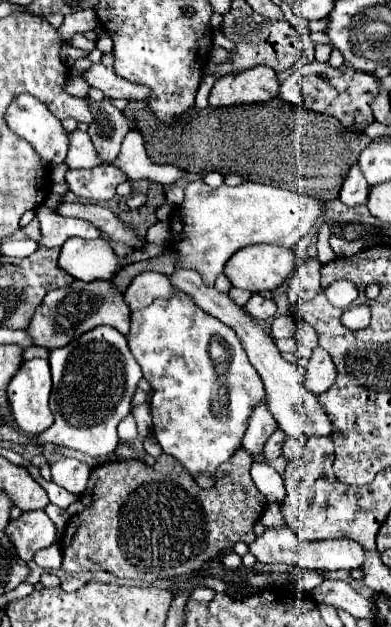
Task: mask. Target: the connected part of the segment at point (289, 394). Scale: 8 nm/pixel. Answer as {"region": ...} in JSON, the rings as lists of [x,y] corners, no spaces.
{"region":[[[176,268],[168,278],[170,278],[172,286],[182,288],[204,312],[208,312],[210,316],[216,316],[226,326],[232,326],[232,330],[238,334],[242,348],[248,354],[250,364],[256,368],[256,372],[260,374],[260,378],[264,382],[268,410],[276,418],[280,430],[284,430],[290,436],[296,436],[296,438],[300,438],[300,436],[330,436],[334,432],[334,426],[330,424],[326,412],[320,408],[318,398],[304,386],[302,372],[298,372],[298,368],[294,364],[286,362],[280,356],[274,340],[228,296],[228,292],[218,292],[214,286],[204,284],[200,272],[196,272],[196,270]]]}

